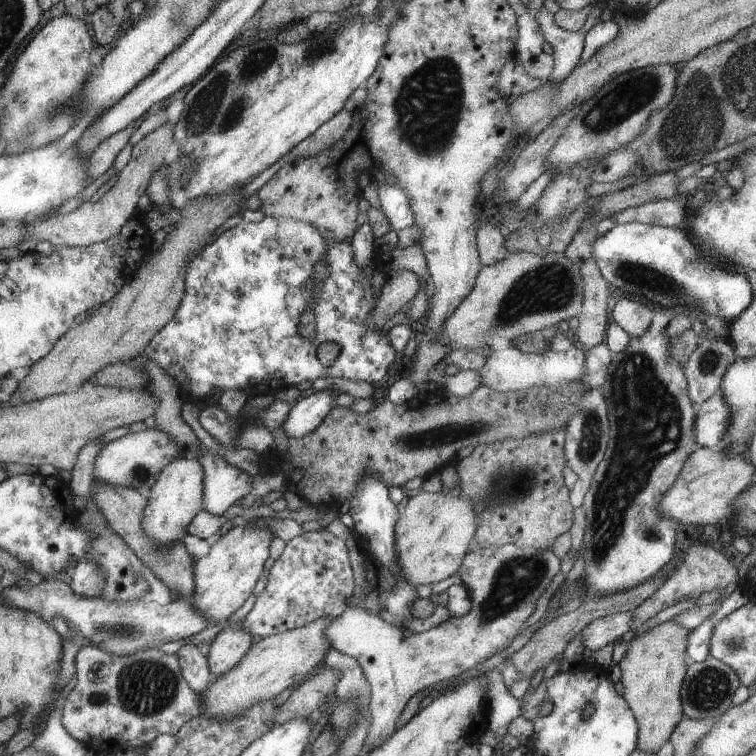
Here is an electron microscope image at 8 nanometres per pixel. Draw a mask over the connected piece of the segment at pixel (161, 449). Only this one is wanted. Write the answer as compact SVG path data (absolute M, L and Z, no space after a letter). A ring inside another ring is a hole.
M148 428L142 432L127 433L121 438L107 442L93 460L92 484L109 484L121 488L152 488L165 466L184 451L177 450L177 444L161 430Z

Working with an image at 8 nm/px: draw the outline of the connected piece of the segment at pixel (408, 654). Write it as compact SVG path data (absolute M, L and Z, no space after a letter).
M513 544L489 548L478 546L465 554L456 573L471 602L471 609L463 616L450 617L433 628L412 633L383 622L377 614L369 614L362 607L347 605L334 614L333 622L325 628L325 638L333 649L359 662L364 678L371 686L368 704L371 724L362 743L369 747L368 752L379 748L395 732L395 719L415 693L503 652L535 610L533 604L557 570L559 560L549 549Z

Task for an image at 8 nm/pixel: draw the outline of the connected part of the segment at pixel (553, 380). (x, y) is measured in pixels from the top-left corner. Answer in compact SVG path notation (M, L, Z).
M509 346L501 351L485 353L485 362L478 370L479 384L501 394L517 390L527 390L533 386L559 388L569 382L581 382L585 372L585 352L579 347L569 348L565 352L545 351L539 354L525 353Z

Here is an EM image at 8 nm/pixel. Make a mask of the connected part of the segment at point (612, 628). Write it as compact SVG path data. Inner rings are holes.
M633 610L607 614L589 622L578 634L584 648L597 650L631 630L631 620Z

